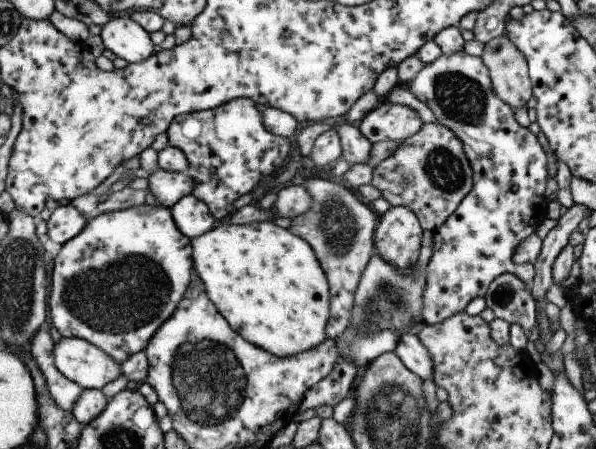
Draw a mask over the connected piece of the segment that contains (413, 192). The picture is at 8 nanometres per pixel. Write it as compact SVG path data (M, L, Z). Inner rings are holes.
M424 122L414 136L402 141L390 158L375 166L372 184L392 207L410 208L423 230L434 232L472 190L472 176L472 167L460 139L443 124ZM406 176L410 176L412 182L406 182Z

